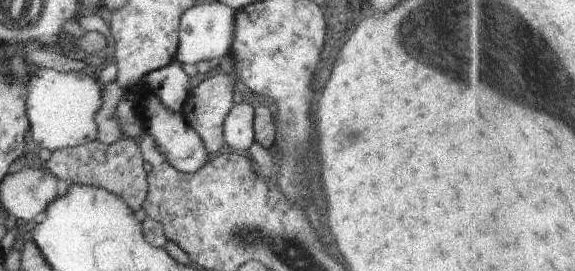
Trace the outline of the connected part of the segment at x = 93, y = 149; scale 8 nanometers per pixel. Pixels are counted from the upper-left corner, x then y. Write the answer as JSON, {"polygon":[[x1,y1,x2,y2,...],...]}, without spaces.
{"polygon":[[124,137,111,145,102,144,96,140,84,146,63,148,50,152,46,159,45,167,49,172,67,184,84,184,84,186,98,186,112,194,116,194,120,200,126,202,126,206,136,212,142,208,143,202,149,193,147,172,144,171,143,156,139,142]]}

